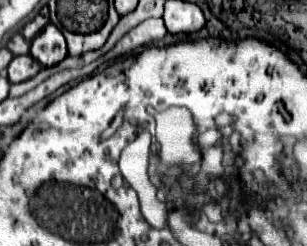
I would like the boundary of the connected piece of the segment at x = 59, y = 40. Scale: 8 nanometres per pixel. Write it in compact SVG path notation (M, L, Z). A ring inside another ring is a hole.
M48 24L44 30L30 42L30 54L42 64L42 66L54 66L66 56L66 40L62 32Z

